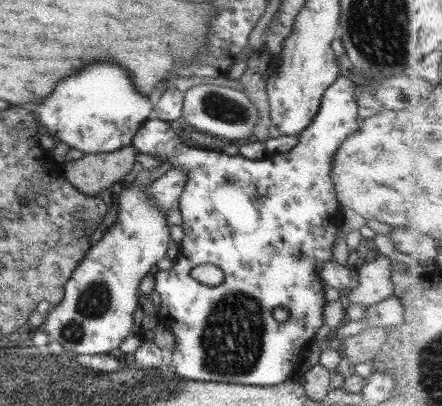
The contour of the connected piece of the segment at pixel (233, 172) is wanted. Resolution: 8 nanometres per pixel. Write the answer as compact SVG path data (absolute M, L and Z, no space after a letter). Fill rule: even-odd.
M338 75L337 79L333 80L332 84L329 84L328 88L322 93L320 108L318 108L316 116L312 118L311 123L303 131L297 134L296 144L289 151L278 153L271 160L263 158L251 160L239 154L234 156L226 155L222 150L213 151L206 148L188 147L188 145L184 145L179 140L178 135L170 129L170 125L167 122L158 119L148 118L133 136L130 145L137 152L151 156L159 160L160 163L166 162L171 168L179 168L184 173L184 186L180 193L179 205L177 206L181 214L181 229L184 236L178 243L179 253L175 258L173 266L164 271L158 270L154 275L153 286L153 289L158 292L160 298L160 309L157 311L159 322L164 324L165 328L172 332L175 338L174 350L168 353L172 359L168 366L173 370L175 375L182 377L183 380L223 382L252 385L253 387L273 387L275 384L280 384L295 376L294 368L300 362L300 356L297 353L312 338L316 329L323 325L322 309L324 304L326 304L323 291L326 288L318 278L316 269L324 261L332 260L331 246L341 224L340 204L337 201L336 191L329 174L338 147L357 127L358 106L356 105L357 95L354 94L354 88L356 88L356 85L350 79ZM206 263L212 263L223 272L222 284L210 287L204 286L189 275L192 268ZM274 308L284 308L290 314L289 319L284 322L277 322L272 317L272 310Z

